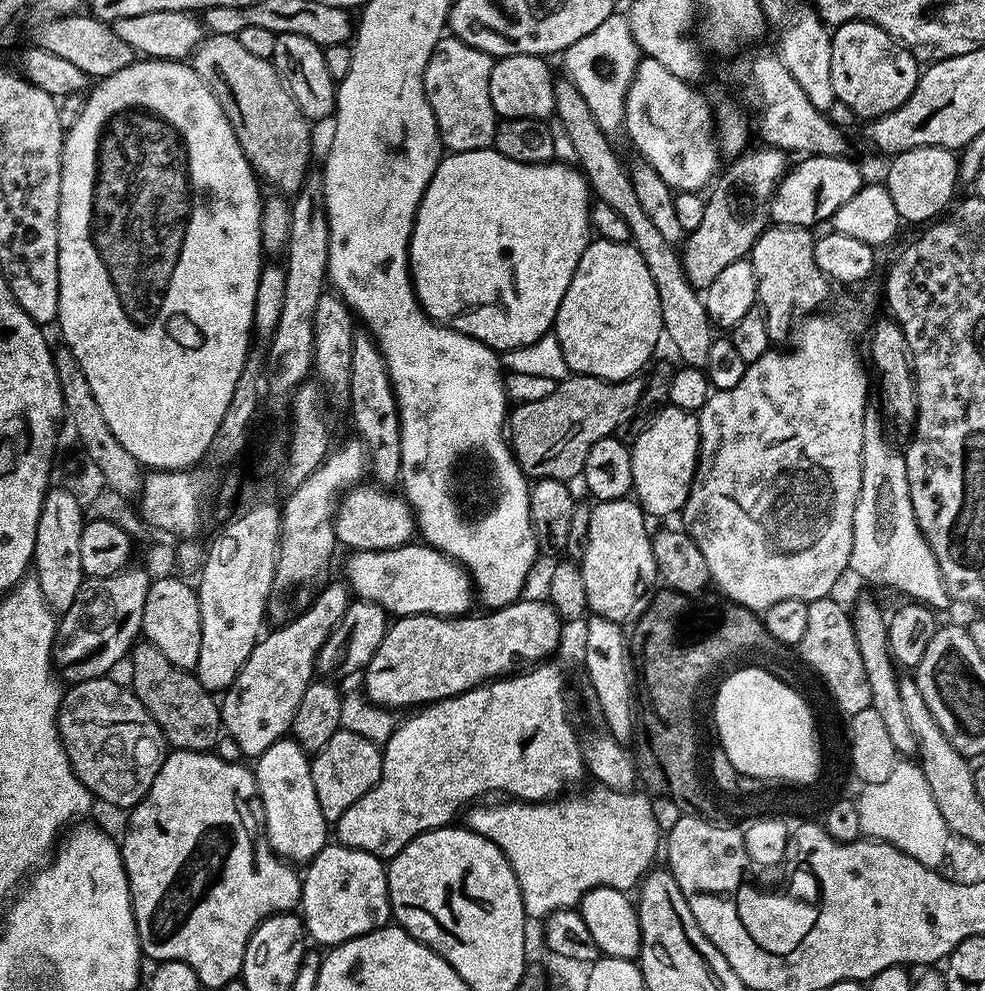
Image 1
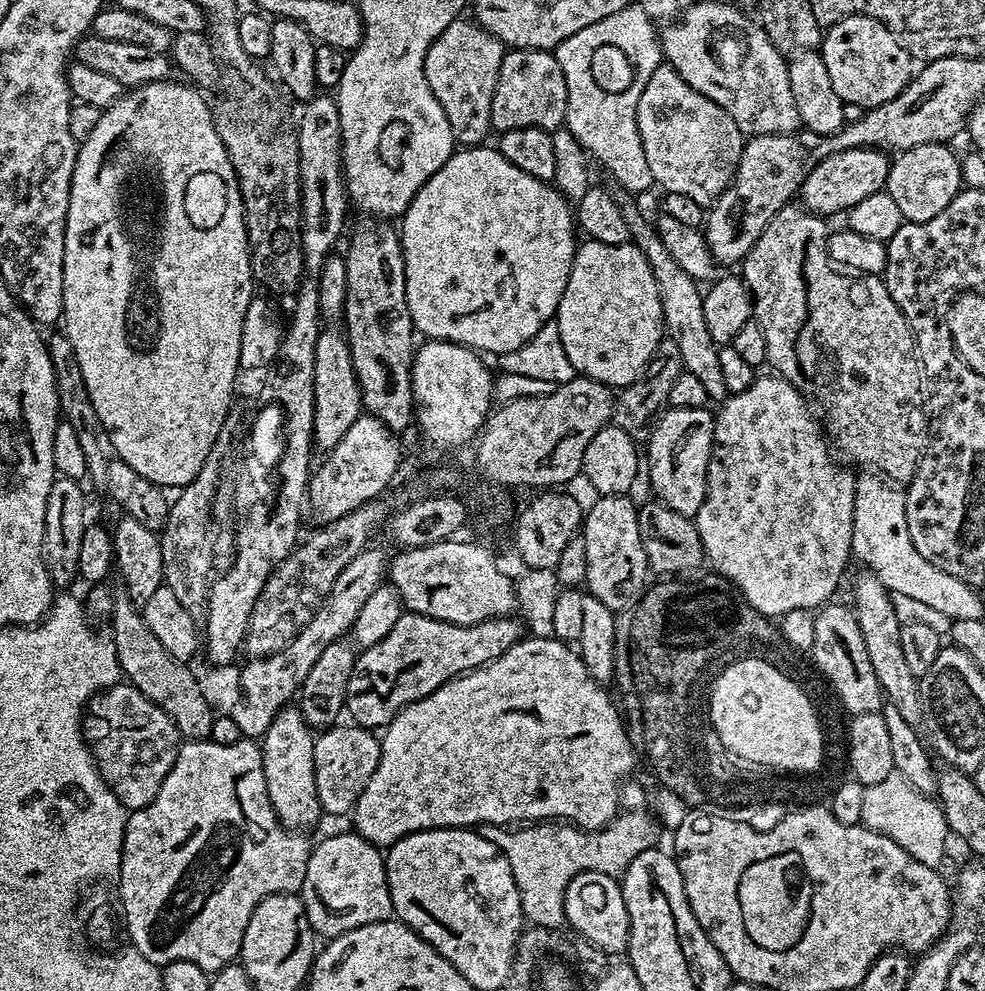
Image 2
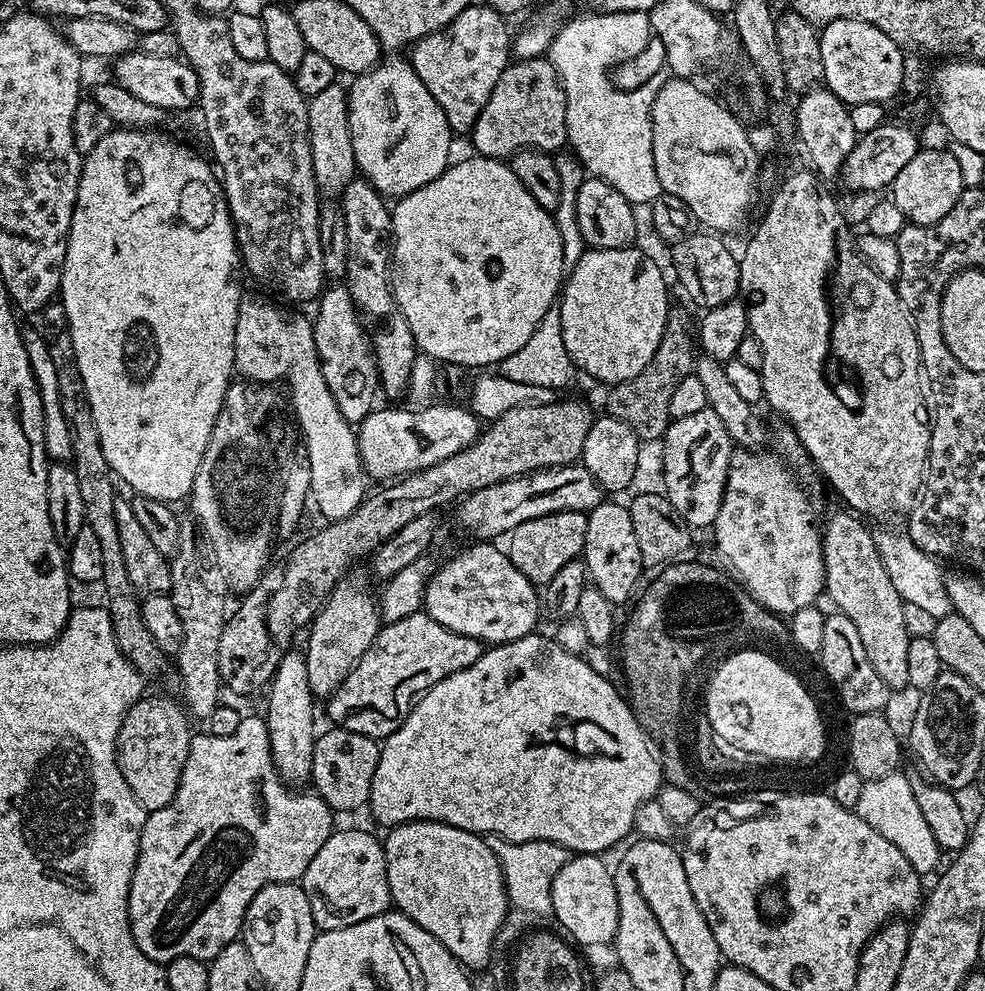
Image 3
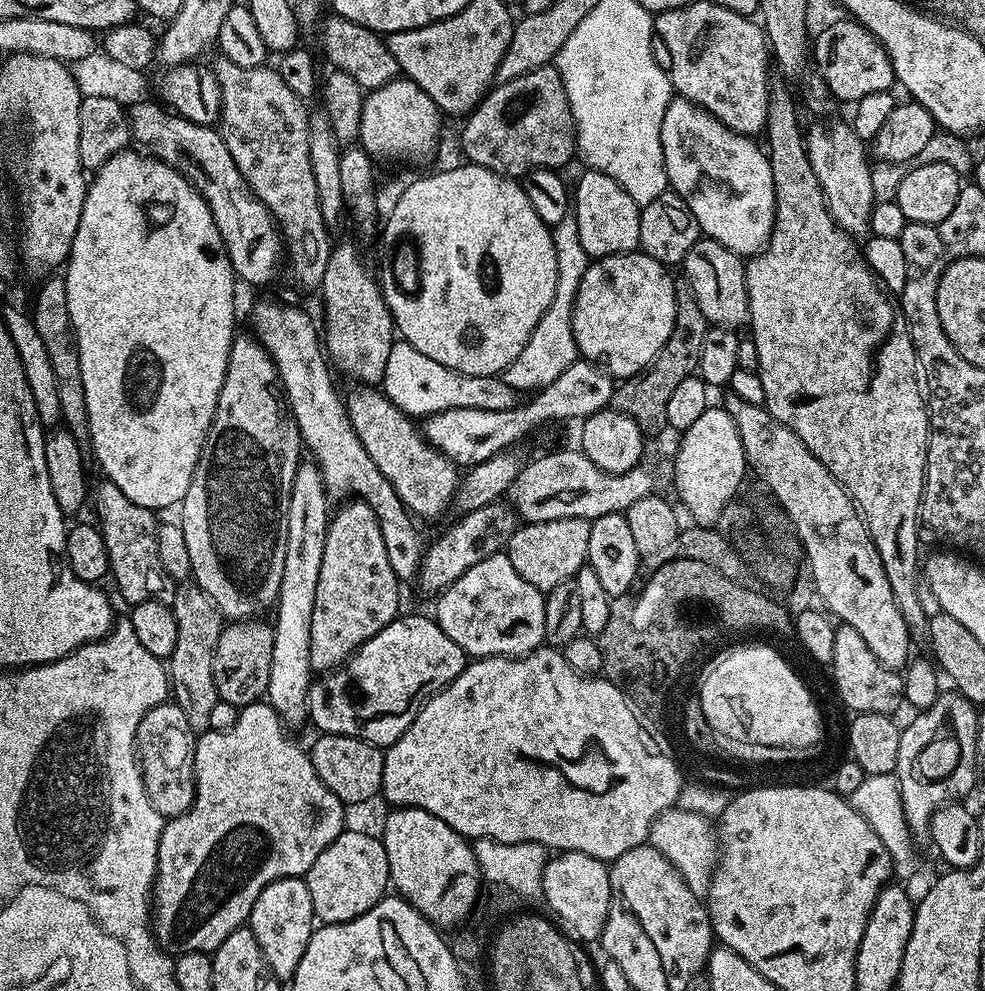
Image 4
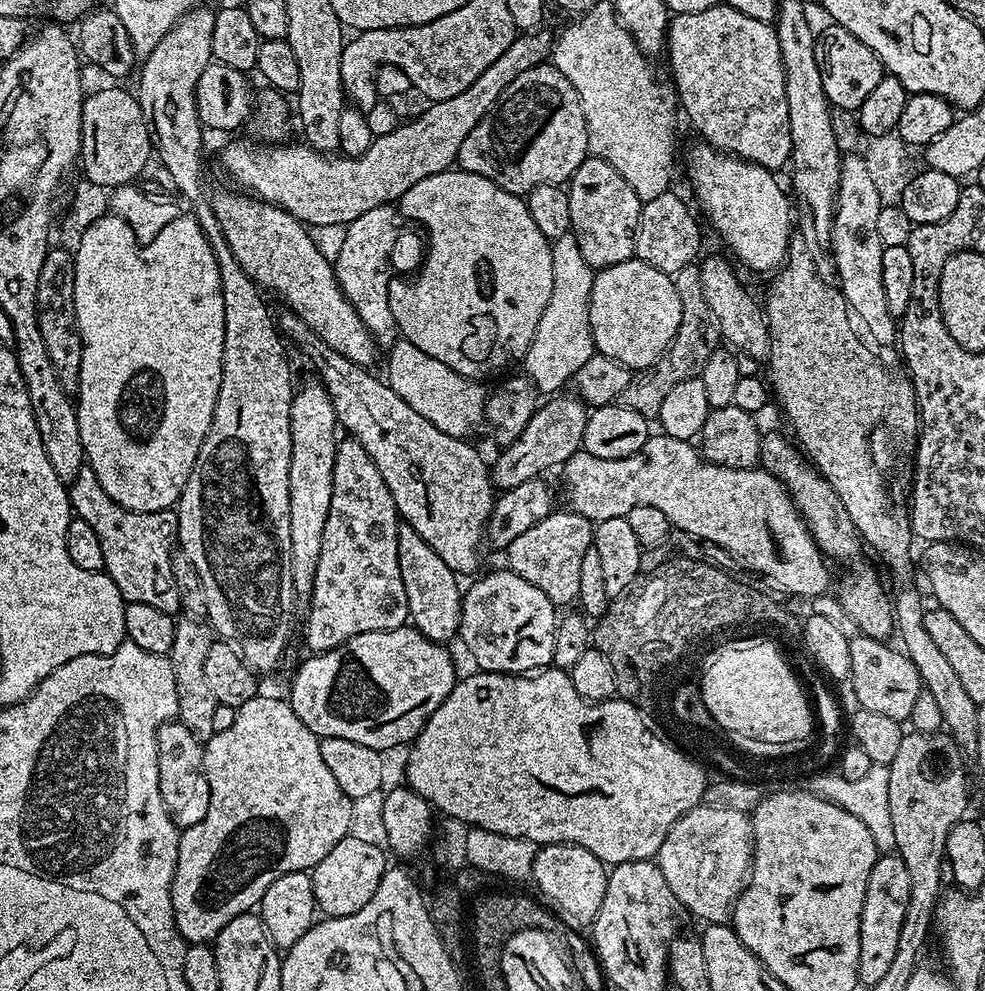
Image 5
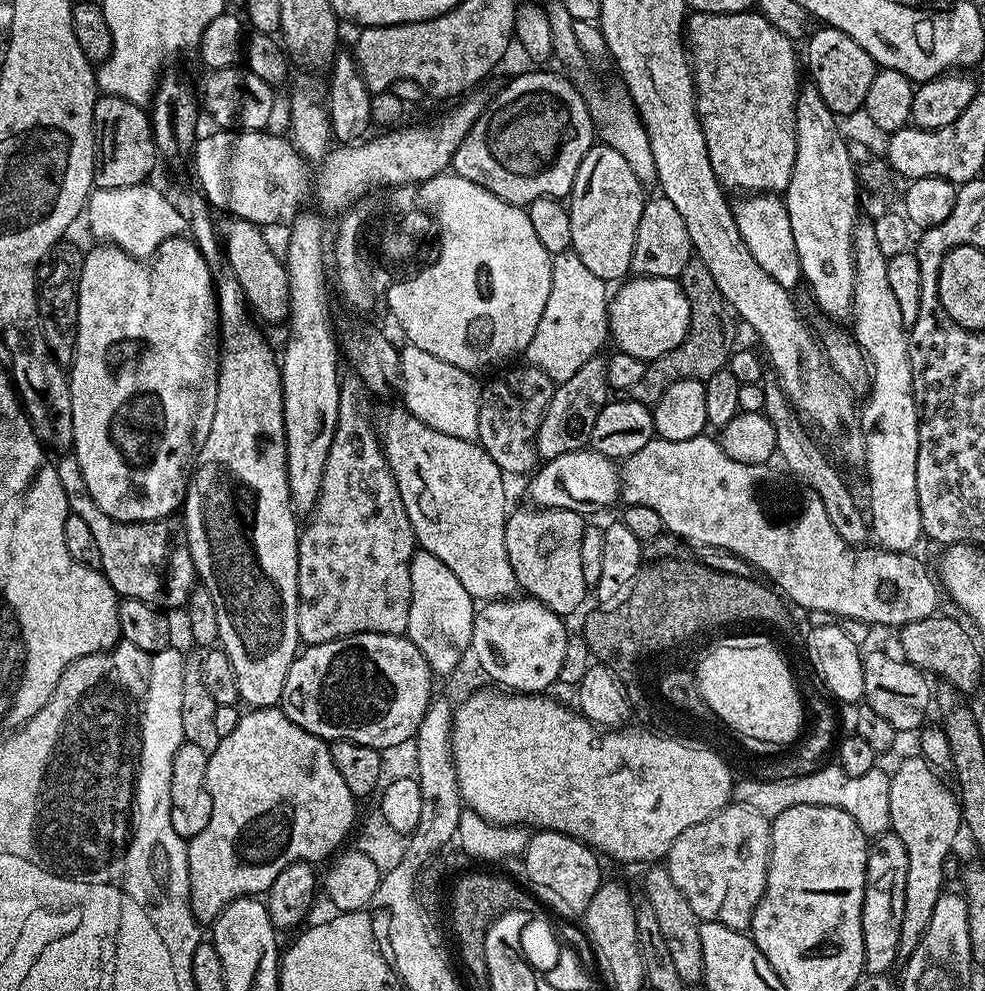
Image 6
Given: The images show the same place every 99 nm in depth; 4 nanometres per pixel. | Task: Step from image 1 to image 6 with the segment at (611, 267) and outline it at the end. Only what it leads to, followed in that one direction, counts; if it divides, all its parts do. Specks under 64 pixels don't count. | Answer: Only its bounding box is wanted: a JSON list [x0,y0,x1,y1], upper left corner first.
[608,275,692,362]

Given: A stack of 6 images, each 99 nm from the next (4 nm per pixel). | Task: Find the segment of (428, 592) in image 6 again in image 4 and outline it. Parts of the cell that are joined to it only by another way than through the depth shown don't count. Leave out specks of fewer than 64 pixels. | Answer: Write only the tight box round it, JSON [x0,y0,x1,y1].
[252,300,426,582]

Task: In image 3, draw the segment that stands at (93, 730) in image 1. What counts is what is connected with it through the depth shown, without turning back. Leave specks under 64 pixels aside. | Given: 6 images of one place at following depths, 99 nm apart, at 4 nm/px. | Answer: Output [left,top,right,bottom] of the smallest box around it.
[116,695,194,813]

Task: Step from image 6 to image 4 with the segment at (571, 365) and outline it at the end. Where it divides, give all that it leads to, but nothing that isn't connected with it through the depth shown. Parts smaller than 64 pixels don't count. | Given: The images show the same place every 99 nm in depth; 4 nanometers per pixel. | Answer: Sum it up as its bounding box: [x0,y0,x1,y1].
[502,214,590,394]

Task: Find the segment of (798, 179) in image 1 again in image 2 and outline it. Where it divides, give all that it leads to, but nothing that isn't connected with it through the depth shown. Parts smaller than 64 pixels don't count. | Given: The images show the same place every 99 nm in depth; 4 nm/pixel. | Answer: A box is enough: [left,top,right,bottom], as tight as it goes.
[799,148,889,218]

